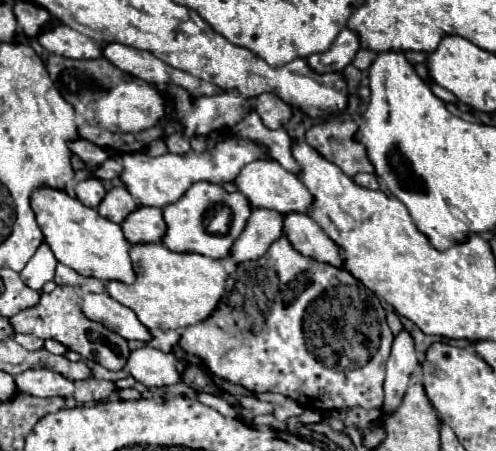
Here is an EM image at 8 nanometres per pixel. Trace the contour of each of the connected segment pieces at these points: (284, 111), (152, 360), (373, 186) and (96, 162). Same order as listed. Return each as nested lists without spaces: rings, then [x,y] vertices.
[[[262,94],[254,100],[254,110],[260,114],[262,122],[272,128],[272,130],[282,130],[286,128],[290,120],[290,106],[284,104],[280,98],[272,94]]]
[[[142,346],[130,352],[126,370],[130,376],[144,386],[170,386],[178,382],[176,372],[176,358],[172,354],[164,354],[156,348]]]
[[[356,174],[352,180],[356,184],[360,184],[360,186],[364,186],[364,188],[370,188],[370,190],[378,190],[380,188],[378,178],[374,174]]]
[[[82,138],[72,140],[72,142],[70,142],[70,150],[72,150],[72,154],[80,156],[80,160],[82,160],[88,168],[92,168],[92,170],[98,168],[98,166],[110,156],[108,150],[96,146],[96,144],[92,144],[92,142],[86,142],[86,140],[82,140]]]

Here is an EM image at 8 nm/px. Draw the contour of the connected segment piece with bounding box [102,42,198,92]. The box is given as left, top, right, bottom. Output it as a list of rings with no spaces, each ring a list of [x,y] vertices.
[[[102,44],[102,56],[114,64],[124,74],[130,74],[132,78],[138,78],[148,84],[162,84],[162,82],[176,82],[184,90],[194,92],[198,86],[198,80],[186,72],[178,72],[152,56],[150,52],[128,48],[124,44]]]

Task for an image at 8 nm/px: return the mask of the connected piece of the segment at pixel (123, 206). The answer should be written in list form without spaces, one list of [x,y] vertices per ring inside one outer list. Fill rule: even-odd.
[[[114,186],[104,196],[104,200],[100,202],[100,206],[96,210],[100,212],[100,216],[104,216],[116,224],[122,224],[124,218],[136,210],[136,202],[124,186]]]

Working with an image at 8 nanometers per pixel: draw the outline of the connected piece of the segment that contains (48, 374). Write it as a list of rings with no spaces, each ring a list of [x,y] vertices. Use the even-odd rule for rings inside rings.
[[[34,368],[20,372],[16,376],[16,386],[24,394],[40,398],[50,398],[50,396],[70,398],[76,390],[76,384],[72,380],[60,376],[58,372],[52,372],[50,368]]]

